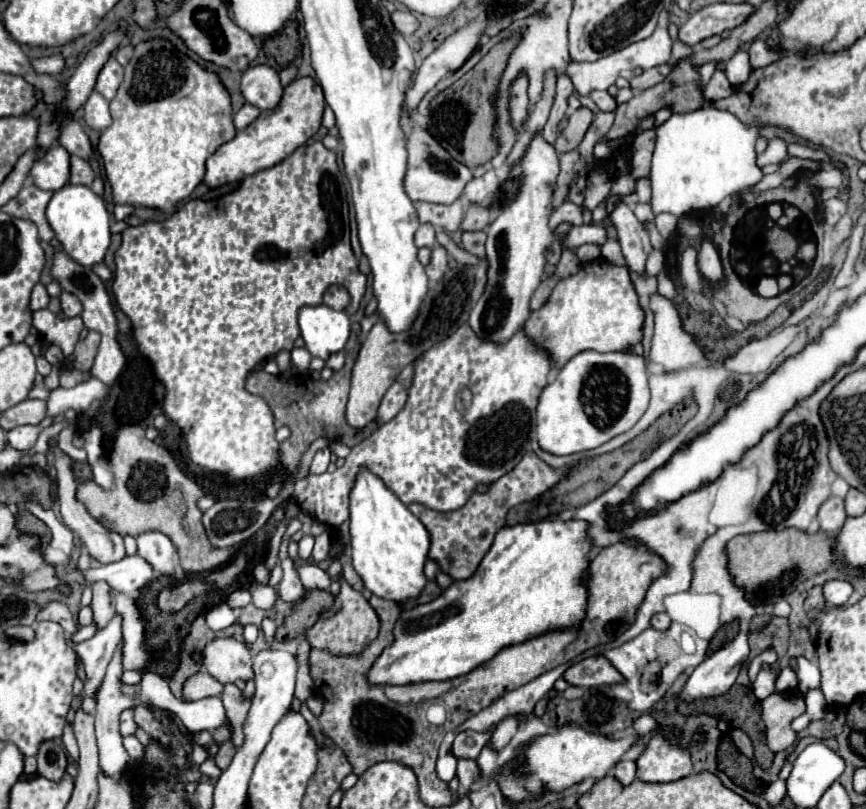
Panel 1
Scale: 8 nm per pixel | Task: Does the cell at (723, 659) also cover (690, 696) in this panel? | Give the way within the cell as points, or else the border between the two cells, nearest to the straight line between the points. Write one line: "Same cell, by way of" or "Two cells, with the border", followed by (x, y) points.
Same cell, by way of (705, 684)

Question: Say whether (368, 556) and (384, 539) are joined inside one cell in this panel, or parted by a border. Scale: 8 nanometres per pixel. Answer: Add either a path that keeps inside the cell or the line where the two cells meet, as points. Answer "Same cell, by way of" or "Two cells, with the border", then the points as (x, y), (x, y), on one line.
Same cell, by way of (373, 546)

